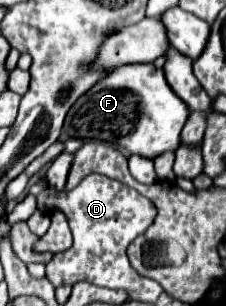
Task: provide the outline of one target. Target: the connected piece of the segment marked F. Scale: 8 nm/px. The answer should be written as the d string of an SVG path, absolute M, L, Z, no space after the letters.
M128 64L116 68L78 98L64 120L64 134L70 138L110 142L130 154L154 160L160 154L178 150L178 144L182 144L182 126L188 118L190 108L170 90L160 68L154 64Z

